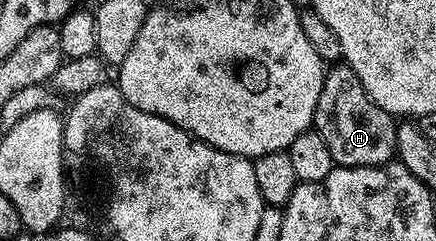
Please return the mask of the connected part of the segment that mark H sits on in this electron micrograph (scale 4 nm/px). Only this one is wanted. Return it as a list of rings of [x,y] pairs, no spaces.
[[[346,62],[336,63],[326,69],[321,86],[321,98],[317,98],[317,110],[313,121],[314,131],[325,138],[329,154],[341,168],[378,168],[396,159],[396,117],[391,116],[361,86],[361,78]]]

